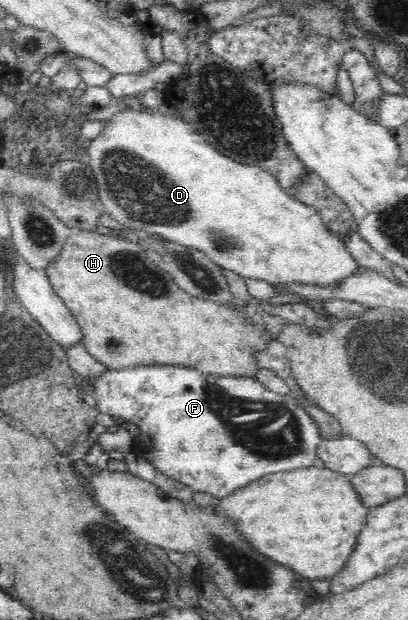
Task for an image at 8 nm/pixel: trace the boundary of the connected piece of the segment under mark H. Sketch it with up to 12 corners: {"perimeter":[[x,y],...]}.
{"perimeter":[[80,230],[45,272],[111,370],[256,379],[255,307]]}

